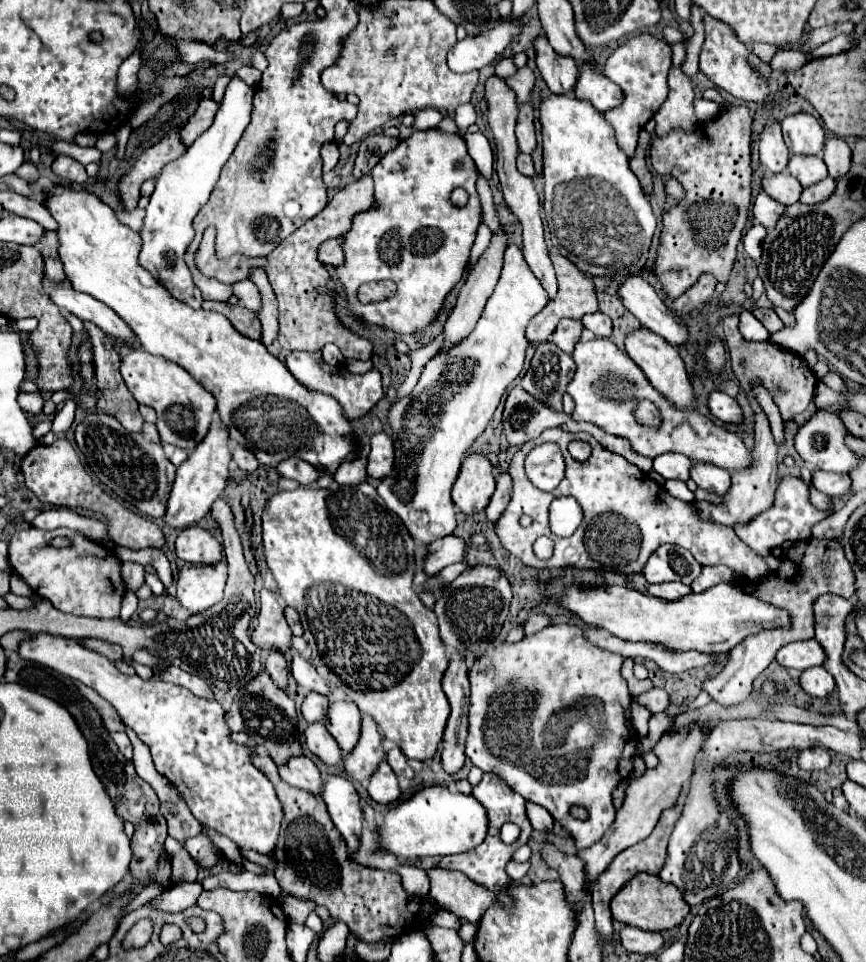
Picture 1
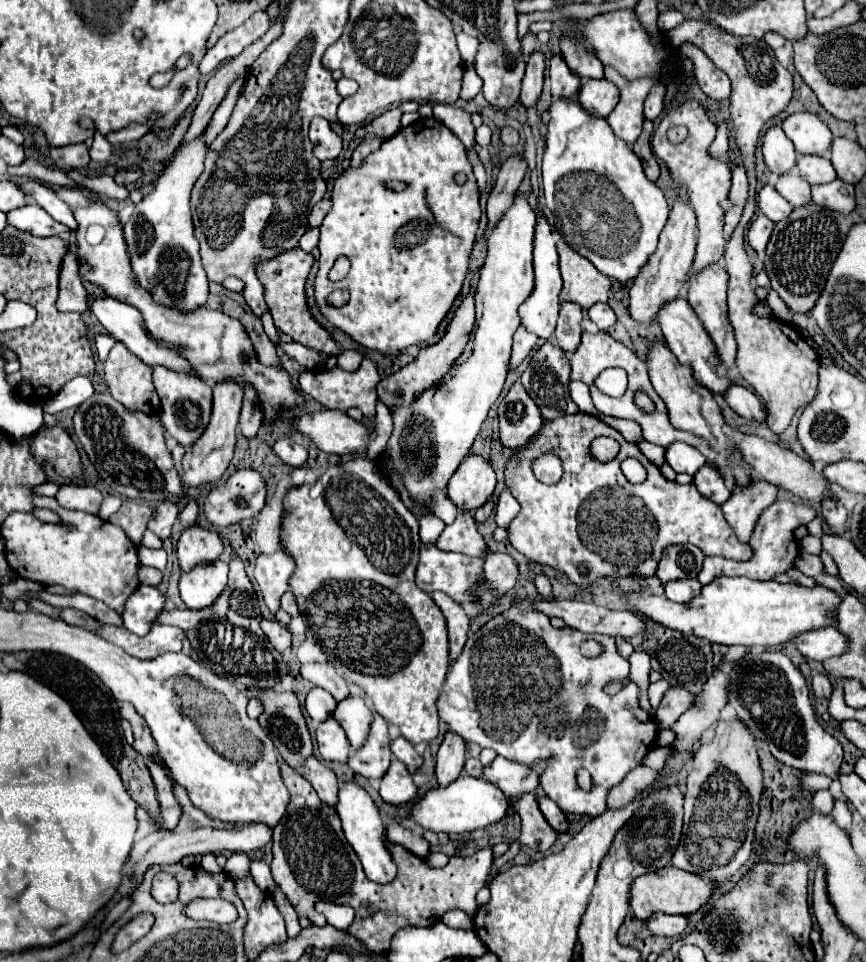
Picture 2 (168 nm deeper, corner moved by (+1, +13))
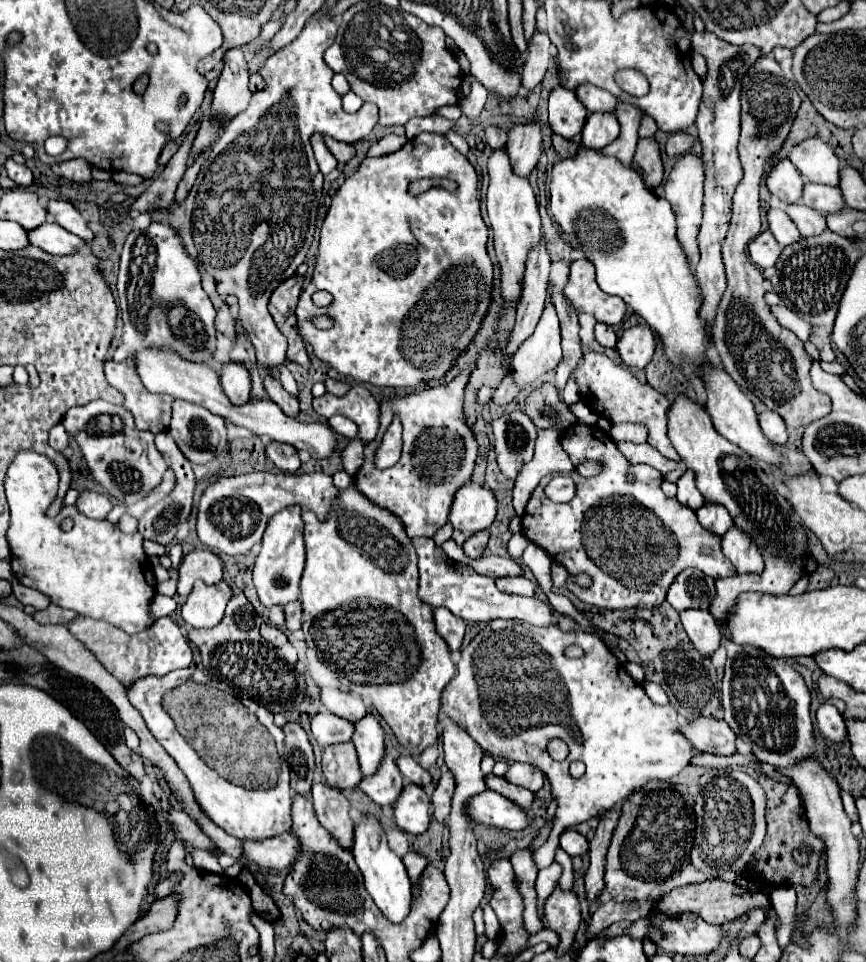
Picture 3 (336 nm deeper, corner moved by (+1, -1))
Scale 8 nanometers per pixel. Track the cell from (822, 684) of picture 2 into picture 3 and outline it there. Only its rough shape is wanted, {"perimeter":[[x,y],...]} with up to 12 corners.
{"perimeter":[[830,703],[816,711],[820,733],[830,743],[846,739],[844,719]]}

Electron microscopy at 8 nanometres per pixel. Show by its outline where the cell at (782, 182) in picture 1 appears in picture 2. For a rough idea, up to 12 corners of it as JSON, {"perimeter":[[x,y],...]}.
{"perimeter":[[796,173],[780,175],[780,191],[792,207],[812,205],[810,185]]}

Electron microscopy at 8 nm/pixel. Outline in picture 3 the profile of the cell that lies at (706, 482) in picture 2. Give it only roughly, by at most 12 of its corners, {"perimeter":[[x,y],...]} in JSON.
{"perimeter":[[706,501],[698,521],[716,535],[734,525],[720,503]]}

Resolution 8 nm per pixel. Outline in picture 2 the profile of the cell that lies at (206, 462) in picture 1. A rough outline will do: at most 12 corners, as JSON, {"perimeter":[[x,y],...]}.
{"perimeter":[[214,385],[210,425],[182,459],[182,483],[216,483],[234,453],[244,389]]}

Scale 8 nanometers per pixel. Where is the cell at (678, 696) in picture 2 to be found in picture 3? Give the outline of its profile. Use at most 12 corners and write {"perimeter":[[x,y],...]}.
{"perimeter":[[700,715],[678,733],[704,753],[732,755],[728,723]]}

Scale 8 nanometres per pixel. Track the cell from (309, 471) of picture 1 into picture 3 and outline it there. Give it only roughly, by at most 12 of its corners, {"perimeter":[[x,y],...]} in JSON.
{"perimeter":[[272,441],[266,457],[284,473],[302,465],[292,445]]}

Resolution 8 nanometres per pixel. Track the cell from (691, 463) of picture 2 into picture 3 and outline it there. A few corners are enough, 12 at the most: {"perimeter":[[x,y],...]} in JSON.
{"perimeter":[[692,471],[678,479],[680,503],[702,507],[704,495],[696,487]]}

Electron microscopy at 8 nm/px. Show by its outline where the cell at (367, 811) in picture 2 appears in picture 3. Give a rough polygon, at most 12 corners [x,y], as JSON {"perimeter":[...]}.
{"perimeter":[[362,815],[354,859],[378,909],[400,923],[410,877],[380,821]]}

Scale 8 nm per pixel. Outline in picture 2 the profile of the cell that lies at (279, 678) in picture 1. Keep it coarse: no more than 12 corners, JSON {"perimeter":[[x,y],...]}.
{"perimeter":[[264,619],[262,631],[278,651],[290,647],[290,631]]}

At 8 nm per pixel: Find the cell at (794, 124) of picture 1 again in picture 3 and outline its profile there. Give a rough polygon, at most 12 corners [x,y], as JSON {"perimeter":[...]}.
{"perimeter":[[818,137],[788,155],[812,183],[838,185],[840,161]]}

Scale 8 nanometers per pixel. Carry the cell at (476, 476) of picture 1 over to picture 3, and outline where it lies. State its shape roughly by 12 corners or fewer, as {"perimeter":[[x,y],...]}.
{"perimeter":[[474,481],[452,501],[450,523],[464,533],[488,529],[494,493]]}

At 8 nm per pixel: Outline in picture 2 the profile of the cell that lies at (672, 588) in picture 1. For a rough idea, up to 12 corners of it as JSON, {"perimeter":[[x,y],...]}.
{"perimeter":[[698,579],[670,581],[666,597],[674,603],[690,603],[700,595]]}

